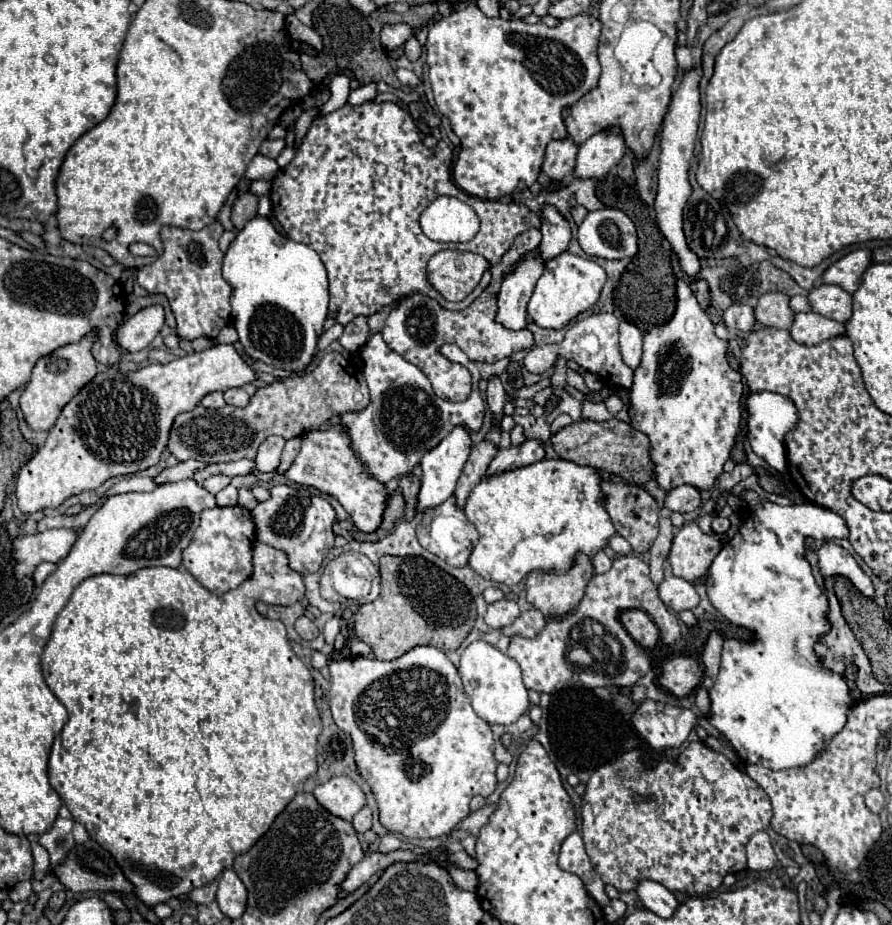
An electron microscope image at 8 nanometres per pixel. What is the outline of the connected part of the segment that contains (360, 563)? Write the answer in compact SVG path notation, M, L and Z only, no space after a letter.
M343 552L333 558L321 578L321 596L333 602L355 600L367 604L379 598L379 570L359 552Z

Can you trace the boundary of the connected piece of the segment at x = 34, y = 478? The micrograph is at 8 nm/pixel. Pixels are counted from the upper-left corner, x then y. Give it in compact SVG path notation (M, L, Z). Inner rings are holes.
M215 344L203 352L191 352L183 358L175 358L169 364L149 364L131 374L121 374L115 366L101 370L79 394L63 408L57 424L43 448L19 470L17 474L17 506L25 514L33 514L45 508L59 508L67 498L85 490L97 490L107 478L135 474L159 462L161 452L167 446L169 430L177 414L193 410L199 400L211 392L225 392L233 386L243 386L255 380L255 372L245 364L231 344Z

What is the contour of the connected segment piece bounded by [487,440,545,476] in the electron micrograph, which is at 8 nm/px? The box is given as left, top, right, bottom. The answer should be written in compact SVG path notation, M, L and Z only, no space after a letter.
M527 440L521 446L509 446L505 450L499 450L497 456L493 458L493 462L489 464L487 476L495 476L495 474L501 474L501 472L507 472L507 470L523 468L523 466L535 464L543 458L545 458L545 450L543 450L541 442Z

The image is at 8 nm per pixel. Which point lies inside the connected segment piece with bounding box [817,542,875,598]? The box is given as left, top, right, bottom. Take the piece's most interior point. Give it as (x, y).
(833, 560)

